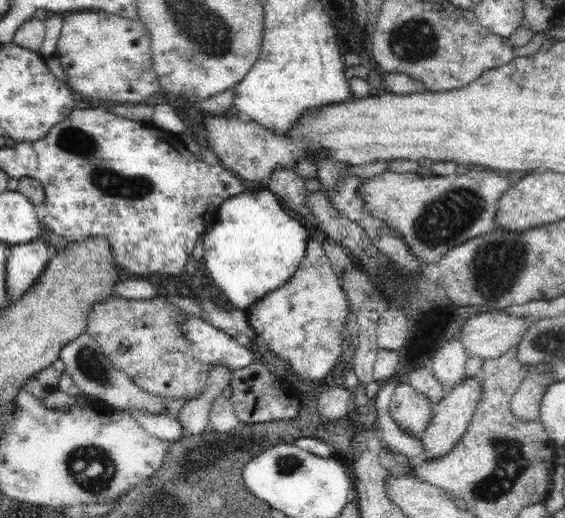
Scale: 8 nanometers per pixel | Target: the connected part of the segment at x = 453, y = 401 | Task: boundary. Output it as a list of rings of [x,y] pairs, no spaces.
[[[470,377],[462,380],[442,398],[440,403],[434,405],[432,413],[432,421],[428,425],[428,429],[422,433],[422,443],[424,444],[426,459],[436,460],[447,455],[454,449],[456,443],[462,439],[462,435],[468,427],[470,419],[474,417],[474,411],[480,401],[482,395],[482,382],[480,379]]]

